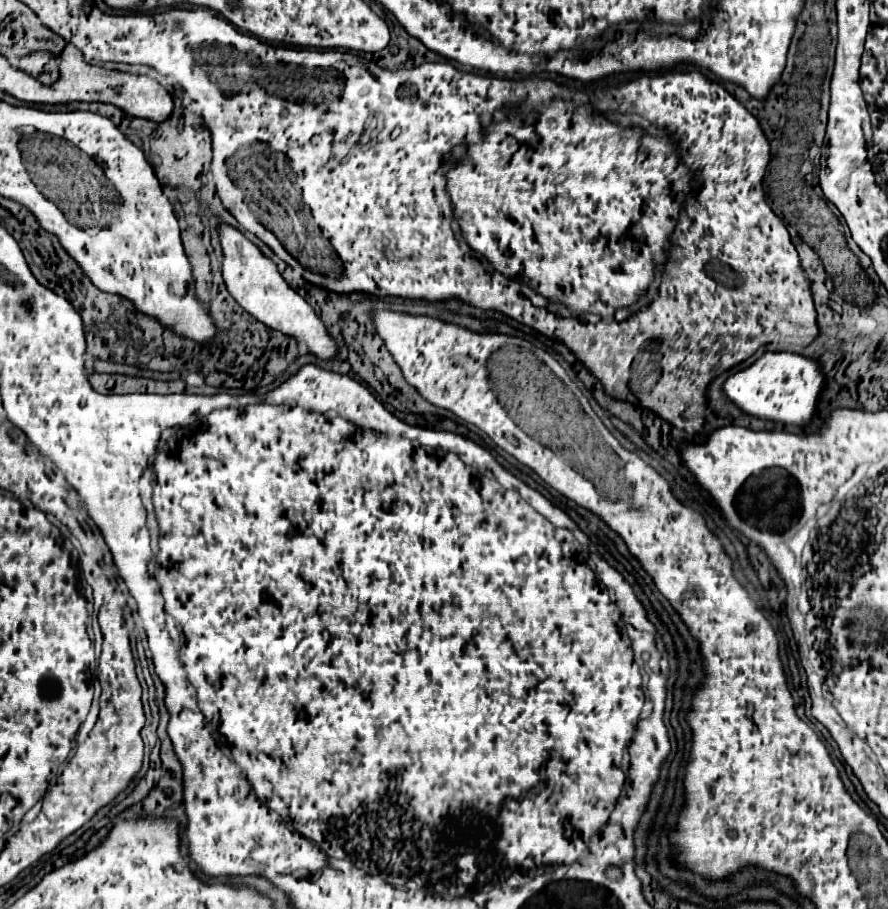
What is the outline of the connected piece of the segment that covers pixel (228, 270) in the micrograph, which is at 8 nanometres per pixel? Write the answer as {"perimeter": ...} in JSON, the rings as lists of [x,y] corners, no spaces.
{"perimeter":[[[221,226],[221,248],[223,248],[223,278],[229,294],[239,302],[239,306],[249,312],[253,318],[263,322],[265,326],[283,332],[297,340],[297,344],[305,344],[307,352],[317,356],[319,360],[333,360],[339,352],[335,340],[329,336],[325,324],[319,314],[301,298],[279,274],[277,266],[261,254],[261,250],[249,242],[239,230],[233,226]]]}

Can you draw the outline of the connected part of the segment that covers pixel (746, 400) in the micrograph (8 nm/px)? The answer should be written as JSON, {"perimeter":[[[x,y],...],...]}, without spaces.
{"perimeter":[[[767,352],[753,366],[727,378],[725,394],[747,414],[781,422],[781,424],[809,424],[815,404],[823,390],[825,378],[815,360],[791,352]]]}

